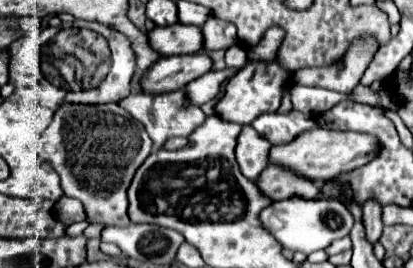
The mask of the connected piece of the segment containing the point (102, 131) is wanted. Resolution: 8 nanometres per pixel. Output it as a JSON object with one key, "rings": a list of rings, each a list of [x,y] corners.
{"rings":[[[62,103],[52,116],[50,125],[46,127],[44,121],[44,133],[38,137],[36,143],[36,169],[54,169],[60,175],[60,185],[66,197],[78,199],[84,205],[86,221],[98,223],[102,227],[114,225],[114,227],[126,227],[130,225],[128,219],[128,199],[126,189],[134,177],[134,171],[144,163],[144,159],[152,151],[152,141],[136,119],[130,117],[120,105],[116,103],[104,103],[104,105],[76,105],[76,103]]]}

